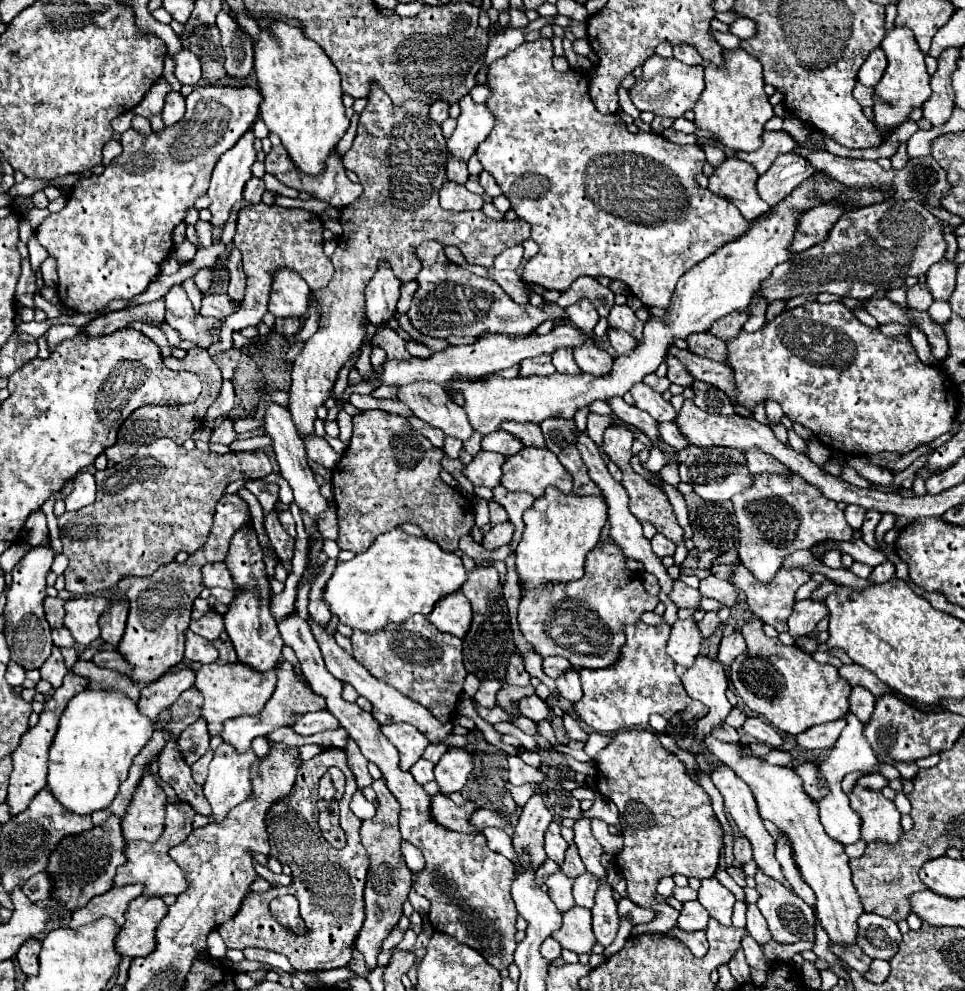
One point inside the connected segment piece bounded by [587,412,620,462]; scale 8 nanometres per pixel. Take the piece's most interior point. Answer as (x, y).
(596, 424)

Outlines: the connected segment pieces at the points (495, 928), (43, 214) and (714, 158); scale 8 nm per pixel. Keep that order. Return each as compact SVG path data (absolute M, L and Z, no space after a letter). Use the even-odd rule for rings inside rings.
M311 548L307 554L309 554L307 570L311 572L309 574L311 578L307 582L299 582L299 586L297 586L295 612L291 612L291 616L285 616L283 620L277 622L281 638L287 646L291 646L295 650L295 654L301 662L301 670L305 674L311 690L325 698L327 710L339 720L339 724L357 742L363 756L379 766L379 770L383 772L383 778L387 782L387 788L399 800L401 836L403 836L403 840L417 846L423 852L425 862L427 862L425 872L415 874L413 888L419 890L419 894L427 896L431 902L431 910L429 910L431 926L439 932L453 936L461 944L467 944L467 946L479 950L485 956L485 960L489 960L495 968L503 970L509 964L513 964L513 950L517 948L517 942L515 942L517 912L515 912L515 904L509 894L515 864L511 860L507 860L505 856L491 852L485 844L483 834L451 832L451 830L445 830L439 824L431 822L431 818L429 818L431 796L423 790L421 784L415 782L415 778L409 772L403 772L399 768L399 754L393 748L393 744L387 742L387 738L383 736L377 720L371 716L371 712L365 712L361 706L357 706L357 702L343 700L343 696L341 696L343 684L327 670L321 650L317 646L317 640L311 632L311 626L307 624L309 590L311 590L311 584L315 582L315 576L319 576L319 572L321 572L321 566L327 562L327 554L323 550L319 550L317 566L311 566L311 556L313 556ZM471 914L473 914L473 918L471 918Z
M31 208L25 216L27 216L27 220L29 220L29 224L31 224L31 228L35 230L47 216L49 216L51 212L45 208L45 210L39 210L39 208Z
M703 146L703 150L705 150L707 162L709 162L711 166L719 166L719 164L723 164L723 158L727 158L725 150L719 148L719 146Z

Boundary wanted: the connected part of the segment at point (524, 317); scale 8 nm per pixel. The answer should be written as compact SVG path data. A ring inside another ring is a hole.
M431 240L421 244L417 256L423 264L417 274L419 288L413 296L407 316L413 326L427 336L447 338L447 336L485 336L485 334L531 334L545 320L565 320L565 308L559 304L545 302L543 306L519 306L515 304L499 284L493 280L475 276L465 266L451 262L445 254L445 246Z

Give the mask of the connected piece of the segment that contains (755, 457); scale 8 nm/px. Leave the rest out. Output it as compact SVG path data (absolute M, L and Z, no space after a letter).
M749 450L749 452L743 452L743 454L745 454L745 458L747 458L747 466L749 466L749 472L751 472L753 476L763 474L763 472L789 476L789 468L783 466L783 464L779 464L779 460L775 460L773 456L767 456L765 452Z

